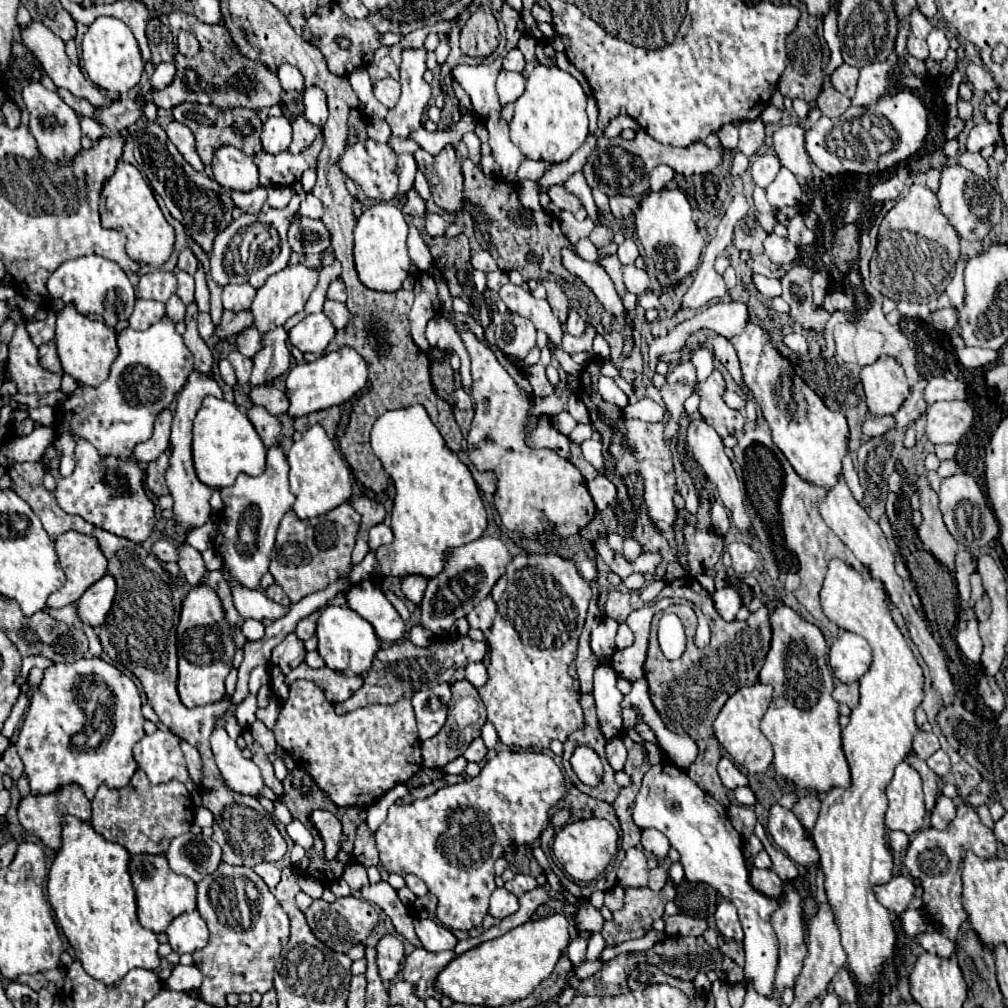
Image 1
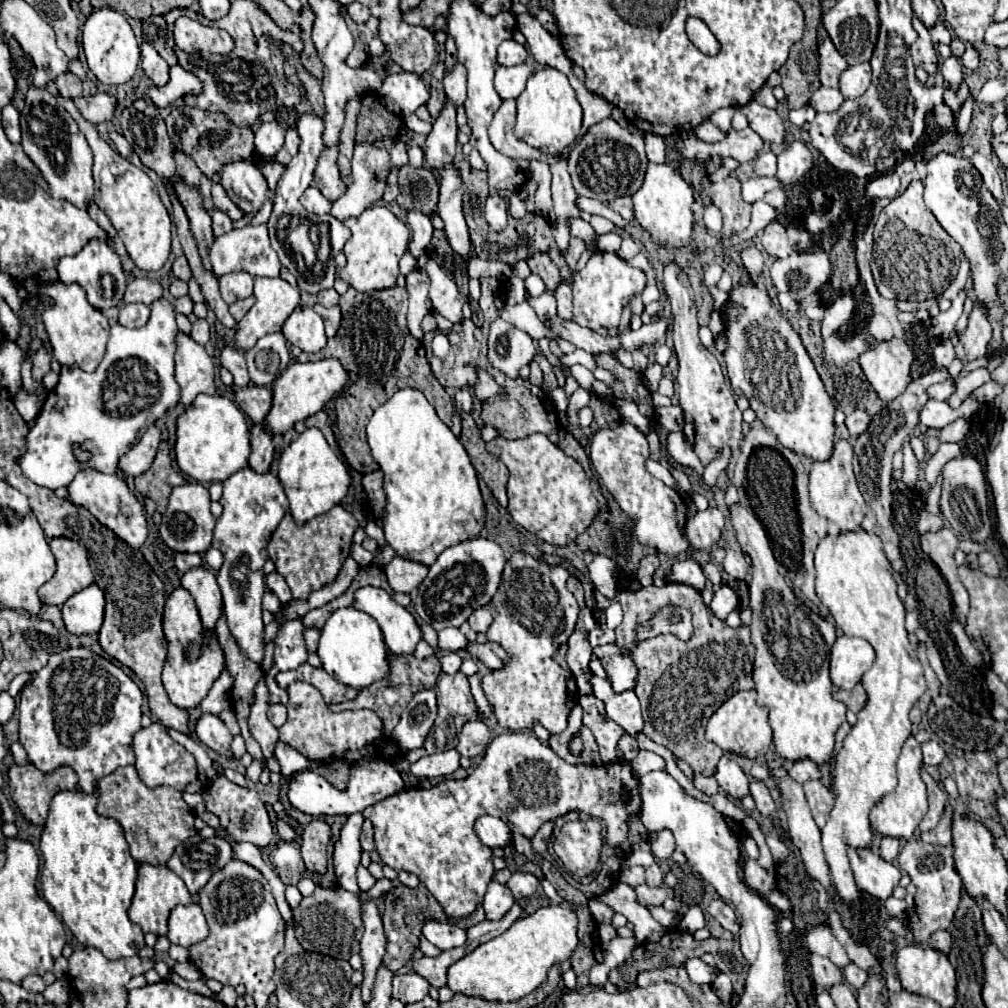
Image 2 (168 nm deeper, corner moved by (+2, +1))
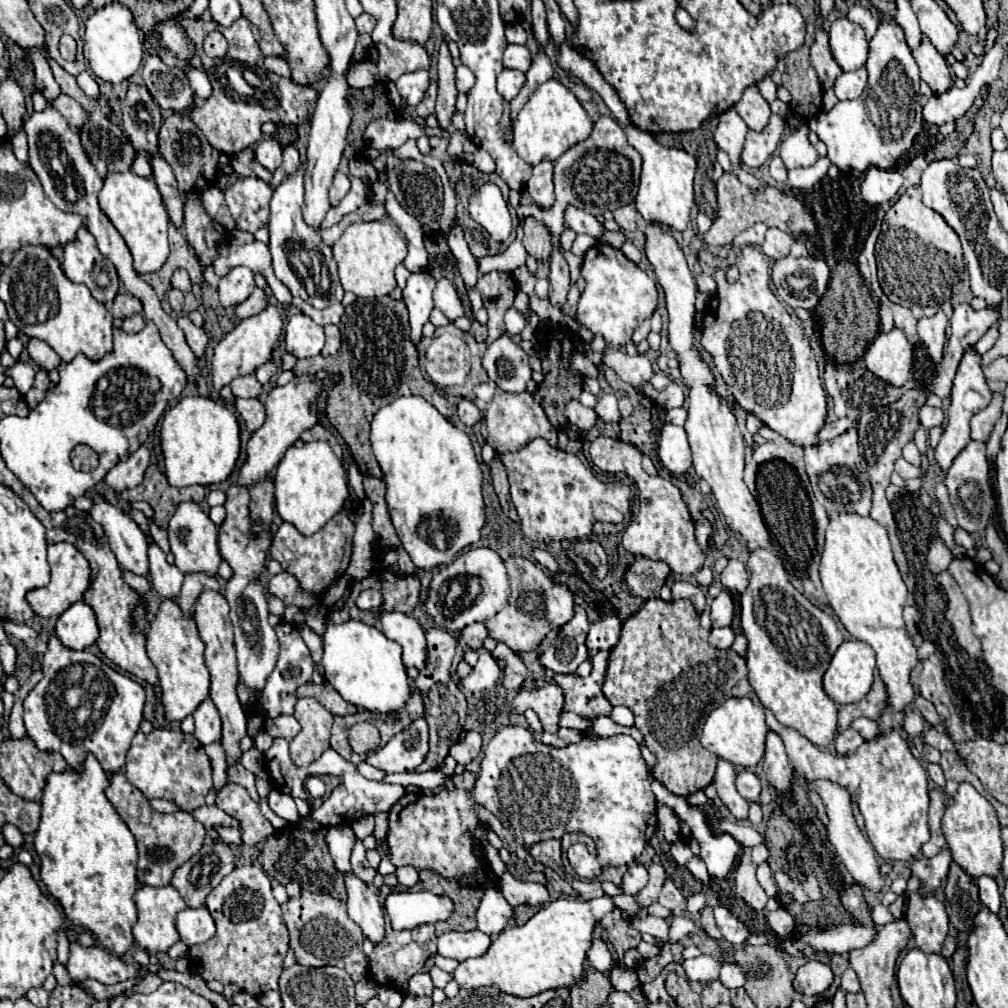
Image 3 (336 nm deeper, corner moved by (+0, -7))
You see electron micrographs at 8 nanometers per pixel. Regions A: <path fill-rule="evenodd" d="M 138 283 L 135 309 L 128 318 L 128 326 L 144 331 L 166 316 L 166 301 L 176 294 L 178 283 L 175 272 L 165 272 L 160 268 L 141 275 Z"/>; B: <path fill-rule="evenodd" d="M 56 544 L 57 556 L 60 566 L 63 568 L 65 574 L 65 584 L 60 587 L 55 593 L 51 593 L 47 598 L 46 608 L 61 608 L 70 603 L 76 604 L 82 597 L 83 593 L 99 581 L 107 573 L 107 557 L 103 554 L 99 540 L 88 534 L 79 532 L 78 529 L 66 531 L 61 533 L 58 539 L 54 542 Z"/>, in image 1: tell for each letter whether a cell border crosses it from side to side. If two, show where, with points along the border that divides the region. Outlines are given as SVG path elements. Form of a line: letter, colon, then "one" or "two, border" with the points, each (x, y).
A: two, border (136, 298), (158, 300), (165, 304)
B: one

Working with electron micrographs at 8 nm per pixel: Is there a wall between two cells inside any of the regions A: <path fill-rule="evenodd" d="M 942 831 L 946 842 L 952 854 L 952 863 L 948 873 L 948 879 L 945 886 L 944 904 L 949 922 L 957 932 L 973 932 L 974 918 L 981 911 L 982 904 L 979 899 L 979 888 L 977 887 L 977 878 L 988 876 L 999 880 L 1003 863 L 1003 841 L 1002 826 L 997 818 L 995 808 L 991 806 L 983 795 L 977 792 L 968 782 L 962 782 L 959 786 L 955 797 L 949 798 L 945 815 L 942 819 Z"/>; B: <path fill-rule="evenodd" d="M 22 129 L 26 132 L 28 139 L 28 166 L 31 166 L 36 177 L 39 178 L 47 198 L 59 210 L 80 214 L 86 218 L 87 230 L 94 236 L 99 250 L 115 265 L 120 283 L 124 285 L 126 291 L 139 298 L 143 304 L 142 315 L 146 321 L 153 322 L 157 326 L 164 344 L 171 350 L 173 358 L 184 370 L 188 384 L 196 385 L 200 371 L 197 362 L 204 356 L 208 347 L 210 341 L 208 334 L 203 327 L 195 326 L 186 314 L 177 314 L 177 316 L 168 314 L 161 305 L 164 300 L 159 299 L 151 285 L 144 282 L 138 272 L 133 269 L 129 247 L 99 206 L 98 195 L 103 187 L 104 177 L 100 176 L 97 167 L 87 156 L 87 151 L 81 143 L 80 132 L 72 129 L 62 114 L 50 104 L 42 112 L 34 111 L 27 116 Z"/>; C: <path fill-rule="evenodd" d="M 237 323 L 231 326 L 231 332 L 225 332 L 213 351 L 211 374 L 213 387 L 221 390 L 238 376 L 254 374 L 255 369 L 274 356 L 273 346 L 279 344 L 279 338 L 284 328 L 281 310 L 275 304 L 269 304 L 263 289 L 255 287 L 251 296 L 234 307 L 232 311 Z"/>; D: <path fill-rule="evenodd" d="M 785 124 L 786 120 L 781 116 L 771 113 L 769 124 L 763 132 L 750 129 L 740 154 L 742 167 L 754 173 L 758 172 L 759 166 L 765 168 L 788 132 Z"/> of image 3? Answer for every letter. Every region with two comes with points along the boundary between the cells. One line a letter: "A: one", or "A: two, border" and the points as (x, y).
A: two, border (952, 863), (954, 862), (961, 867), (975, 881)
B: two, border (176, 316), (175, 321), (184, 334), (186, 344), (197, 359)
C: two, border (267, 302), (257, 313), (237, 321)
D: one

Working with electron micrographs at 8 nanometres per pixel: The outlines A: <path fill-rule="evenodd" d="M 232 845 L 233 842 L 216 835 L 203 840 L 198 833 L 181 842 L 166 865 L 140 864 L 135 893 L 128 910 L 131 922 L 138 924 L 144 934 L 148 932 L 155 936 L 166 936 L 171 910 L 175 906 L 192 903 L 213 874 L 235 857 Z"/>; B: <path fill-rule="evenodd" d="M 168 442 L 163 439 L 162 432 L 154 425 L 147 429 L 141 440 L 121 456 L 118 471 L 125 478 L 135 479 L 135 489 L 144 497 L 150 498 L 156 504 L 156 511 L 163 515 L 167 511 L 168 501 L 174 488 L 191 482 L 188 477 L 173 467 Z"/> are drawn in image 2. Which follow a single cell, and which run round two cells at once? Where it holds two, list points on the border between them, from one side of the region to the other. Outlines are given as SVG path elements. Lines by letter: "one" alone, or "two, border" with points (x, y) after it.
A: two, border (165, 865), (182, 880), (186, 889), (194, 898)
B: two, border (163, 440), (157, 446), (156, 454), (149, 467), (133, 478)

